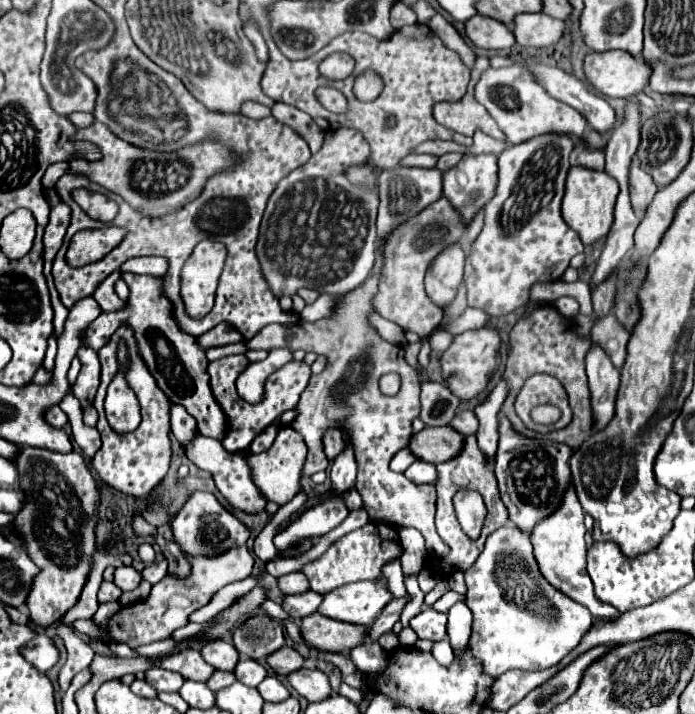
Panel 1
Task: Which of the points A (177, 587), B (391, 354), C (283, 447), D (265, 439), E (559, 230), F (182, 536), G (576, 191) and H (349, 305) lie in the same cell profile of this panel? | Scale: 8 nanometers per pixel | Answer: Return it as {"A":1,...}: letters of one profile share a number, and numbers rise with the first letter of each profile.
{"A":1,"B":2,"C":3,"D":4,"E":5,"F":6,"G":7,"H":2}

